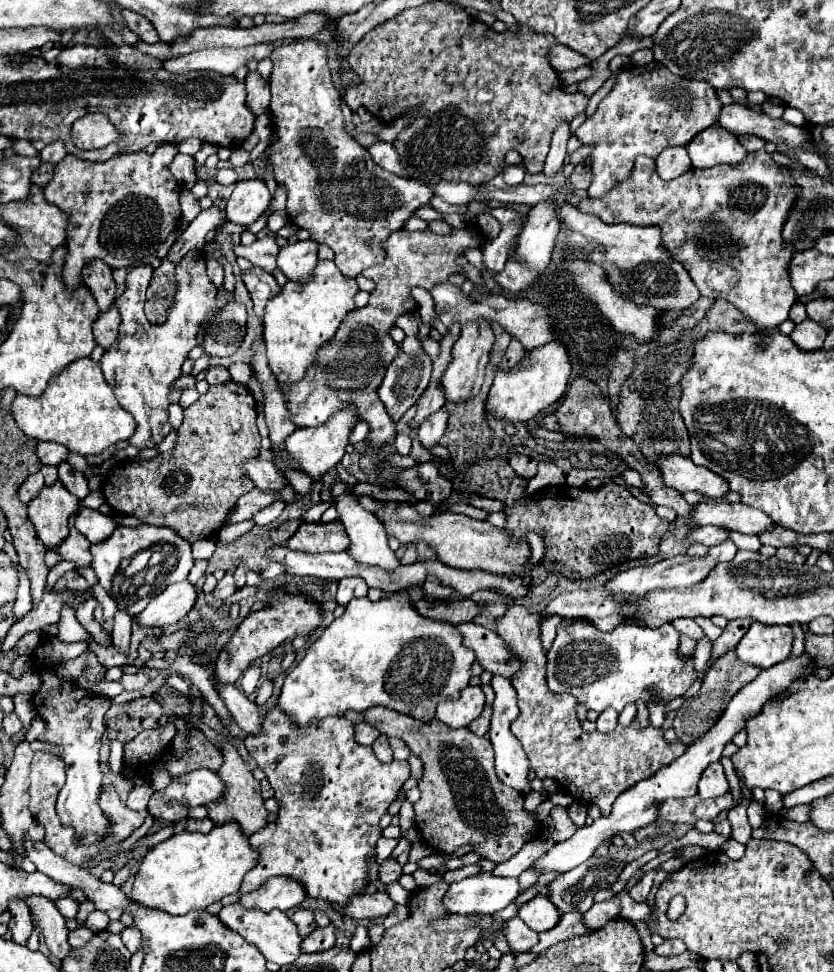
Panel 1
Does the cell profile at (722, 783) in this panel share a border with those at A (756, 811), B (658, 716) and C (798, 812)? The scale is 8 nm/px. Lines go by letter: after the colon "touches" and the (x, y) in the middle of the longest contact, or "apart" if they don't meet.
A: apart
B: apart
C: apart

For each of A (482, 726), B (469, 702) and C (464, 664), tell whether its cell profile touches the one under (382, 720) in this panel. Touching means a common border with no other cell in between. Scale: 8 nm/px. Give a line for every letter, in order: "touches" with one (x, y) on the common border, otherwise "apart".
A: touches (474, 733)
B: touches (450, 727)
C: touches (400, 712)

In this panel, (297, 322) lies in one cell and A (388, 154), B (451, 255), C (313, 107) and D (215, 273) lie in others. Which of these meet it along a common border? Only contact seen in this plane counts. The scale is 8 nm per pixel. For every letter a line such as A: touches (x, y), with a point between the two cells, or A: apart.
A: apart
B: touches (318, 352)
C: touches (341, 271)
D: apart

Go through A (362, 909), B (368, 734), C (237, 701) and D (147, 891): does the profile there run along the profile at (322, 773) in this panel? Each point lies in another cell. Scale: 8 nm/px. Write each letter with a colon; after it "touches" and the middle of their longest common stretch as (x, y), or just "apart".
A: touches (348, 899)
B: touches (356, 740)
C: touches (260, 727)
D: touches (254, 866)

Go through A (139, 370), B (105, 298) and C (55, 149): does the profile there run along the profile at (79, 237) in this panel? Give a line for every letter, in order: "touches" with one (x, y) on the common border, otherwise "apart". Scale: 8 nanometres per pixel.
A: touches (136, 264)
B: touches (93, 259)
C: touches (61, 159)

